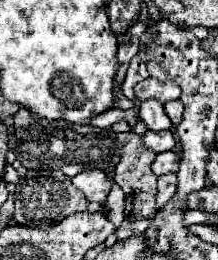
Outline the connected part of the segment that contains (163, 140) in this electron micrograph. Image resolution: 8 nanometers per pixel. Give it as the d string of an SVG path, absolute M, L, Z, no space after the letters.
M147 131L143 135L143 141L147 143L147 147L151 147L157 153L173 151L177 147L177 141L173 139L171 131Z

